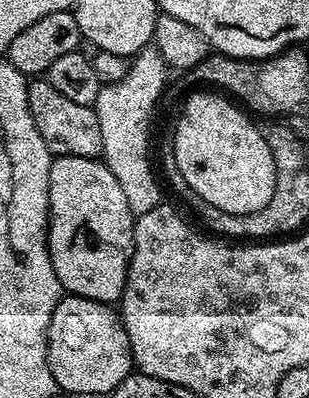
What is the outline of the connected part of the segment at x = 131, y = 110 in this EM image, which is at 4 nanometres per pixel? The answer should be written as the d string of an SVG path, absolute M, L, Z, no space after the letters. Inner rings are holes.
M145 49L135 56L128 64L128 72L116 83L101 86L95 101L98 125L102 125L102 141L106 145L106 162L110 173L118 177L118 185L122 185L122 193L126 193L126 205L130 205L133 216L150 213L162 201L160 183L152 172L152 159L148 156L148 134L152 131L152 114L156 111L156 102L164 91L164 82L169 72L164 66L162 57L154 49Z

